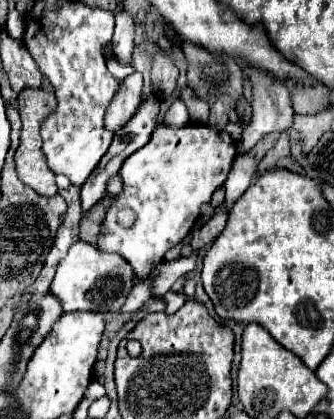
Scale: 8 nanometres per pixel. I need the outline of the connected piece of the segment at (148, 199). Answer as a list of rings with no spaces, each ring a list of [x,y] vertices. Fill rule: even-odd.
[[[187,125],[181,129],[157,127],[149,143],[123,163],[119,171],[123,191],[117,195],[115,205],[109,207],[97,247],[129,259],[137,271],[137,279],[145,279],[151,267],[163,261],[163,255],[191,231],[203,207],[211,203],[213,193],[225,183],[235,155],[235,141],[225,131],[213,131],[205,125]],[[123,207],[135,213],[131,227],[121,227],[117,221]]]

